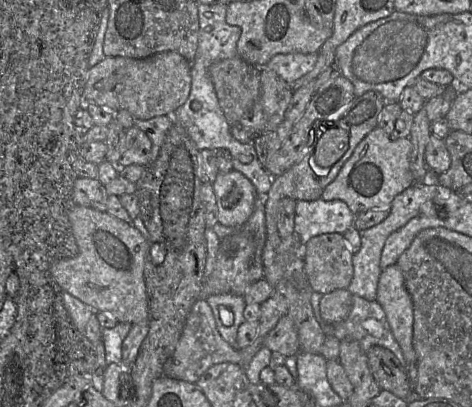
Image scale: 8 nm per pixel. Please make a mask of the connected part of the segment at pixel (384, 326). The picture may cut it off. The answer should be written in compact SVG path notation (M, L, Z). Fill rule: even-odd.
M313 292L311 303L312 303L312 308L313 308L315 318L320 324L321 329L323 330L326 336L327 335L334 336L339 341L345 339L354 340L360 345L360 348L366 354L369 351L369 349L373 346L385 347L388 350L390 350L393 354L395 354L395 356L398 358L400 363L406 368L407 375L409 374L408 369L409 367L411 367L411 365L407 365L405 363L402 350L393 336L393 333L387 321L384 310L376 300L368 301L366 299L363 299L362 297L359 297L358 295L353 295L352 308L348 316L340 323L327 324L322 320L320 316L319 303L322 295L323 294Z

